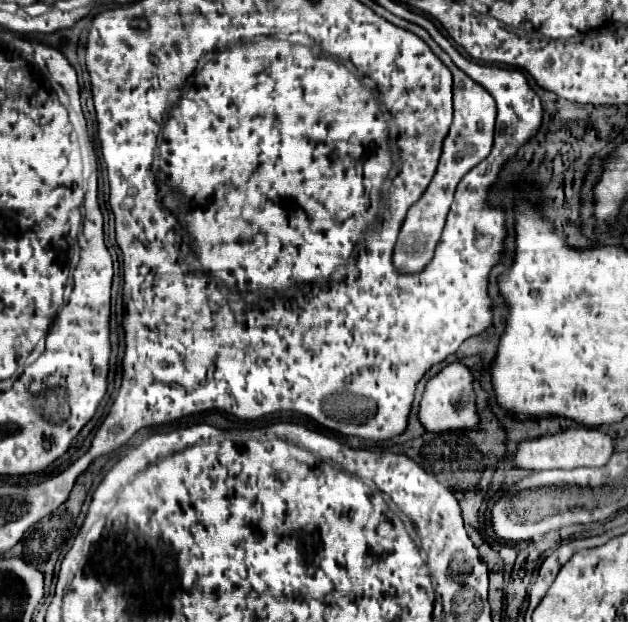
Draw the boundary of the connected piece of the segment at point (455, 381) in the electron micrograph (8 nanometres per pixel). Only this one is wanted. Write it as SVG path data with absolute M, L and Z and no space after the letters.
M452 363L444 367L436 377L432 377L426 385L418 417L428 431L448 431L448 429L476 429L480 423L478 407L476 407L476 391L474 377L470 367L464 363Z

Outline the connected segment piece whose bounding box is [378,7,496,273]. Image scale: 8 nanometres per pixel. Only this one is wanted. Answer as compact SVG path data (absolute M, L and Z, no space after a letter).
M380 7L378 11L380 17L384 17L386 21L402 27L402 29L408 29L412 31L414 35L418 35L420 39L424 39L428 43L428 47L448 65L448 69L452 71L454 75L454 121L452 121L452 127L450 127L450 133L444 141L444 149L442 149L442 157L440 157L440 165L438 165L438 171L434 175L434 181L428 185L426 193L420 197L420 201L416 201L406 219L404 219L404 225L400 229L400 235L398 235L398 241L396 241L396 247L394 247L394 265L402 271L402 273L418 273L422 271L432 255L434 255L434 249L438 245L438 239L442 235L442 229L444 229L444 221L446 221L446 215L448 215L448 209L452 205L452 197L454 197L454 189L458 185L458 181L474 167L478 165L480 161L484 161L484 157L490 153L492 149L492 141L494 141L494 121L496 121L496 103L492 99L492 95L482 87L478 85L476 81L472 81L464 71L460 71L452 61L450 57L434 43L434 39L428 35L426 29L410 23L410 21L404 21L396 15L392 15L390 11L386 11L384 7Z

